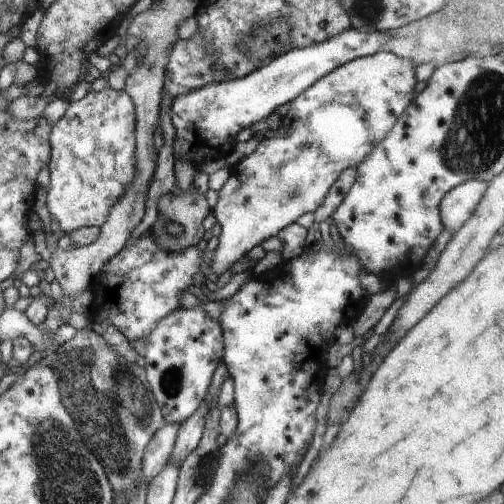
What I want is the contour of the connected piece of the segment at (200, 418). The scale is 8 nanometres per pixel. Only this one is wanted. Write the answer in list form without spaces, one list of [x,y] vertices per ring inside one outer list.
[[[204,398],[202,404],[200,404],[200,408],[184,424],[179,426],[174,450],[170,454],[170,462],[172,464],[180,466],[182,461],[188,458],[188,454],[192,454],[192,451],[198,446],[203,435],[208,408],[210,406],[208,406],[208,402]]]

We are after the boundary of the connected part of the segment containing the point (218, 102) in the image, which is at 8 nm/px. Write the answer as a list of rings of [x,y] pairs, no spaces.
[[[352,25],[345,32],[319,44],[290,49],[282,55],[276,55],[266,65],[240,79],[214,82],[205,88],[188,92],[188,95],[177,97],[170,110],[172,125],[176,129],[174,158],[186,156],[184,144],[194,142],[196,138],[220,140],[224,148],[228,148],[228,138],[234,138],[244,127],[266,119],[278,106],[295,100],[304,90],[341,65],[356,58],[376,54],[384,42],[388,42],[387,31],[374,32]]]

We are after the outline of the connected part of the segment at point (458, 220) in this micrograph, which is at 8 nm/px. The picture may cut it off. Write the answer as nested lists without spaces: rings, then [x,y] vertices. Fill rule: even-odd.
[[[467,180],[444,195],[439,204],[440,218],[450,234],[456,234],[470,220],[487,188],[487,182]]]

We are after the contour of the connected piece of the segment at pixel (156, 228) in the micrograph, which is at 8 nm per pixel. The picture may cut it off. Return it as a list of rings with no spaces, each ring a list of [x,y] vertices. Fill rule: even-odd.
[[[192,186],[184,194],[164,194],[158,200],[158,219],[154,222],[150,231],[156,244],[164,250],[185,250],[190,246],[196,246],[205,230],[202,226],[204,219],[211,214],[205,194]],[[176,222],[184,228],[184,232],[178,237],[172,238],[166,232],[166,225]]]

